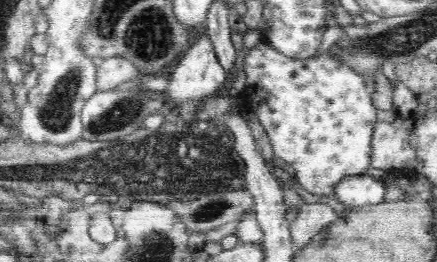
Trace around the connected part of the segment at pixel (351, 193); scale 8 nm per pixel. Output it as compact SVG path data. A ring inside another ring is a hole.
M367 174L346 176L336 185L335 198L344 205L345 211L383 202L384 197L386 188L382 179Z

